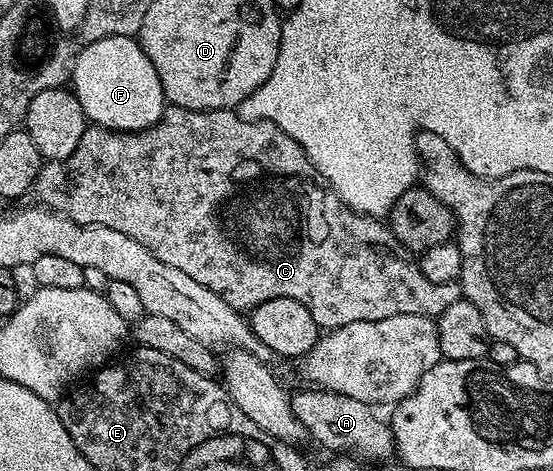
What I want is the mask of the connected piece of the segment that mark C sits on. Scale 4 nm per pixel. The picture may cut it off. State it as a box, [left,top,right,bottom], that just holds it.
[34,106,462,329]

